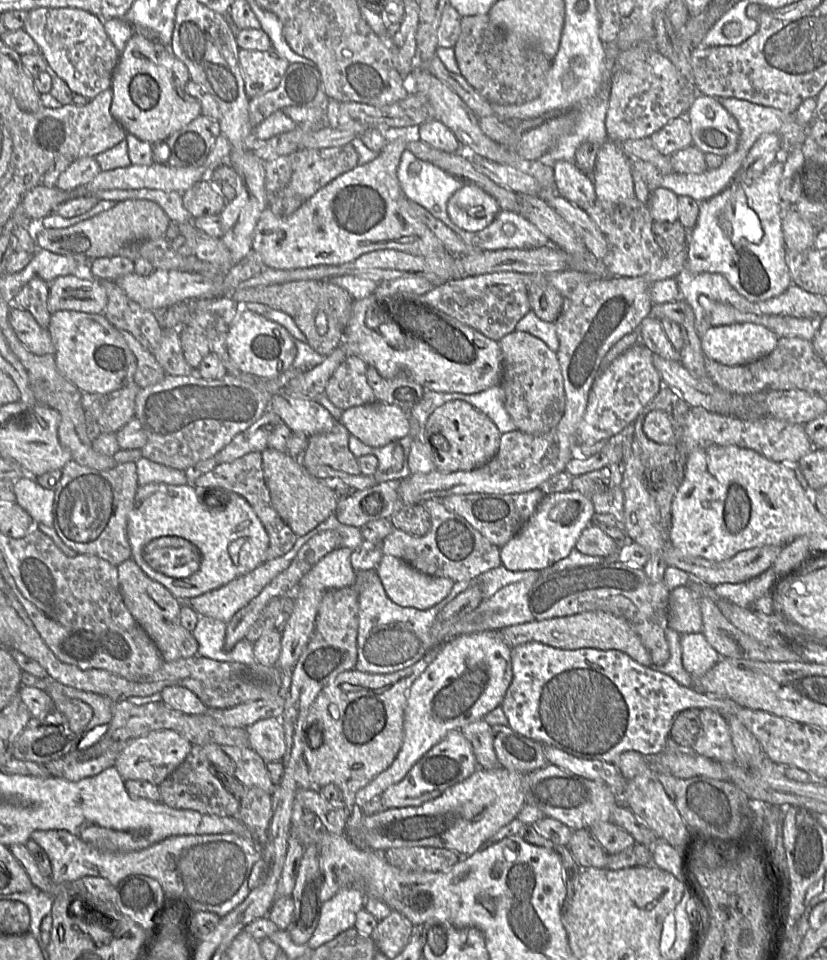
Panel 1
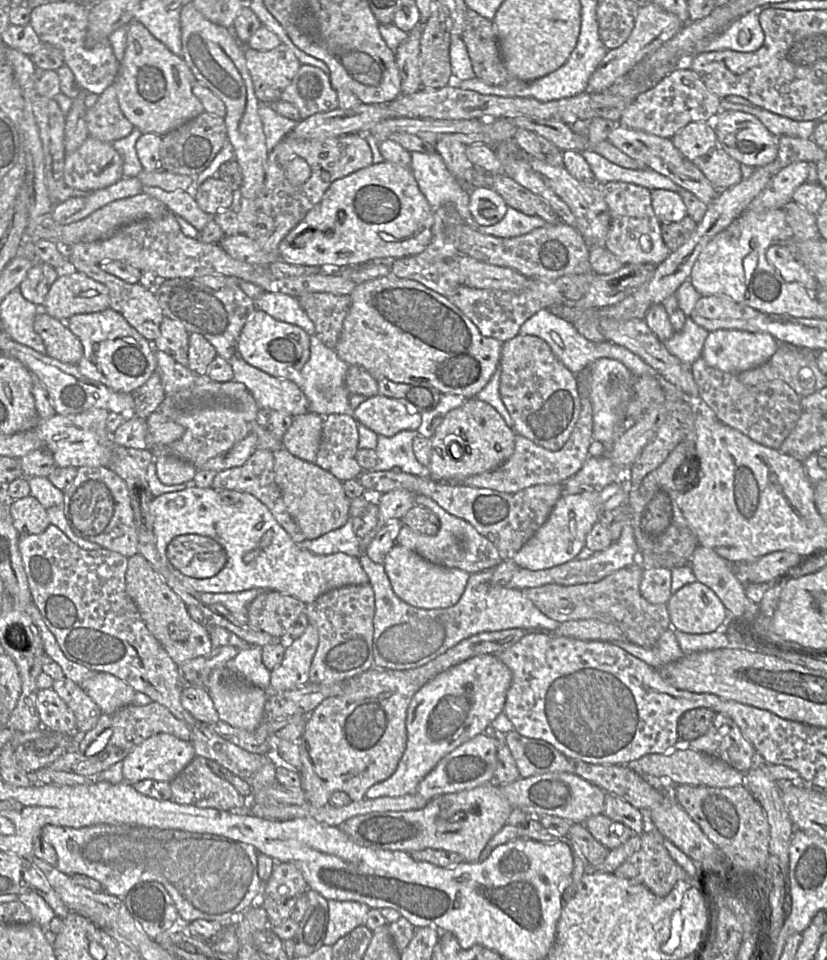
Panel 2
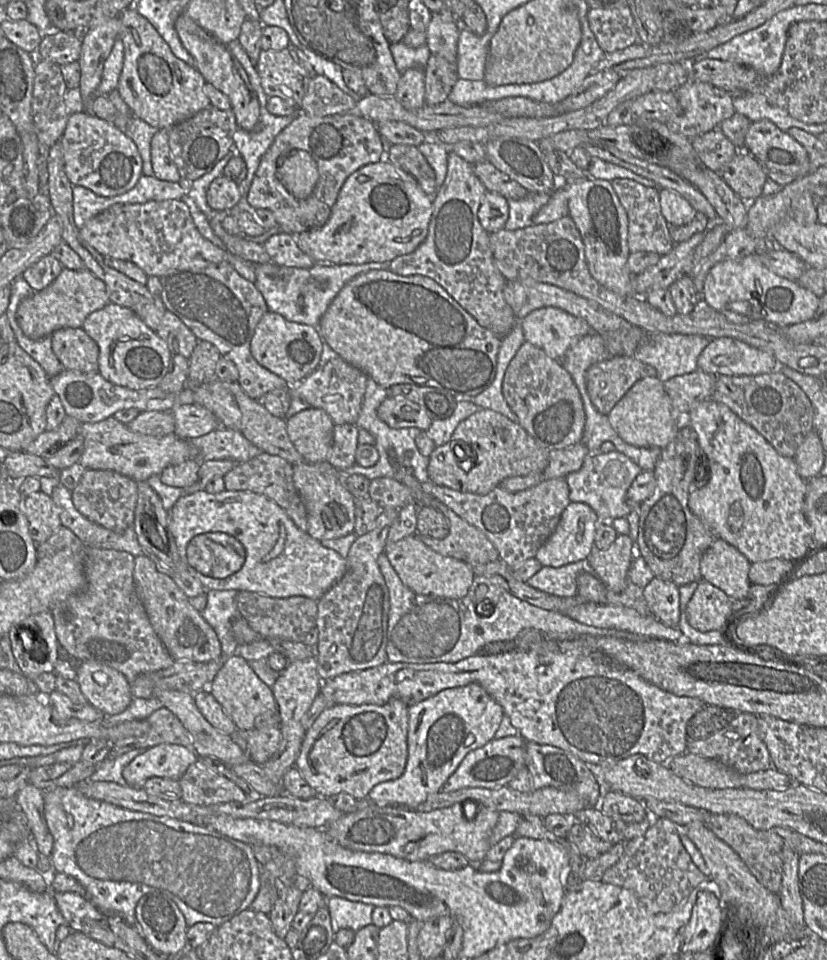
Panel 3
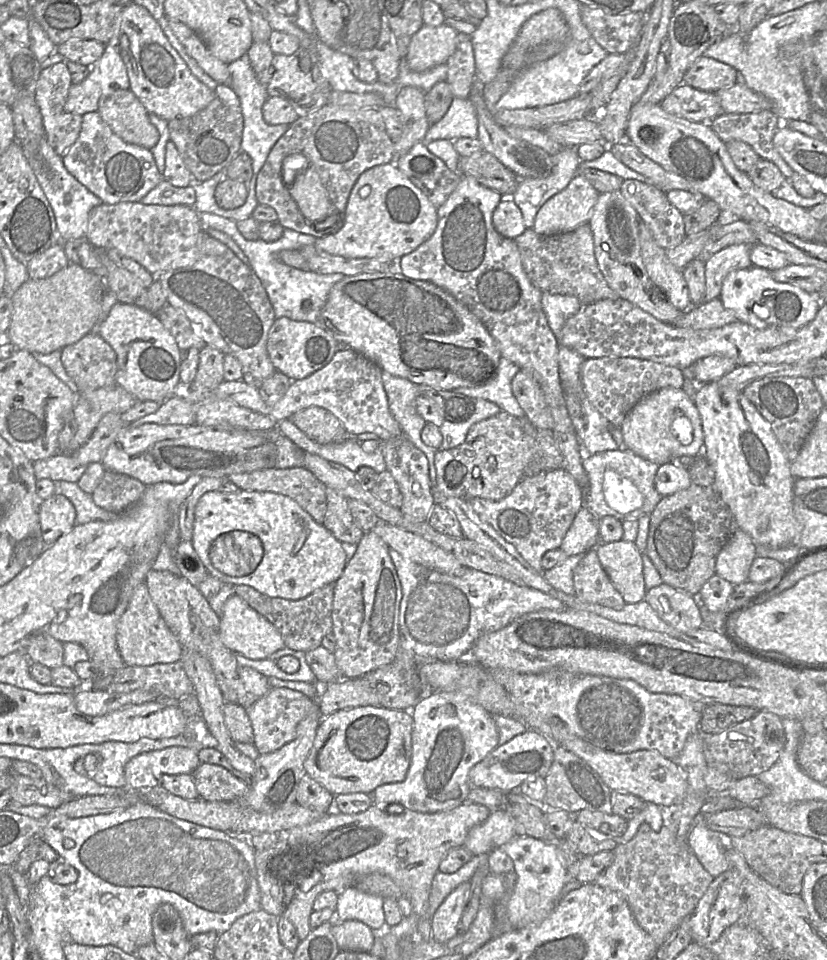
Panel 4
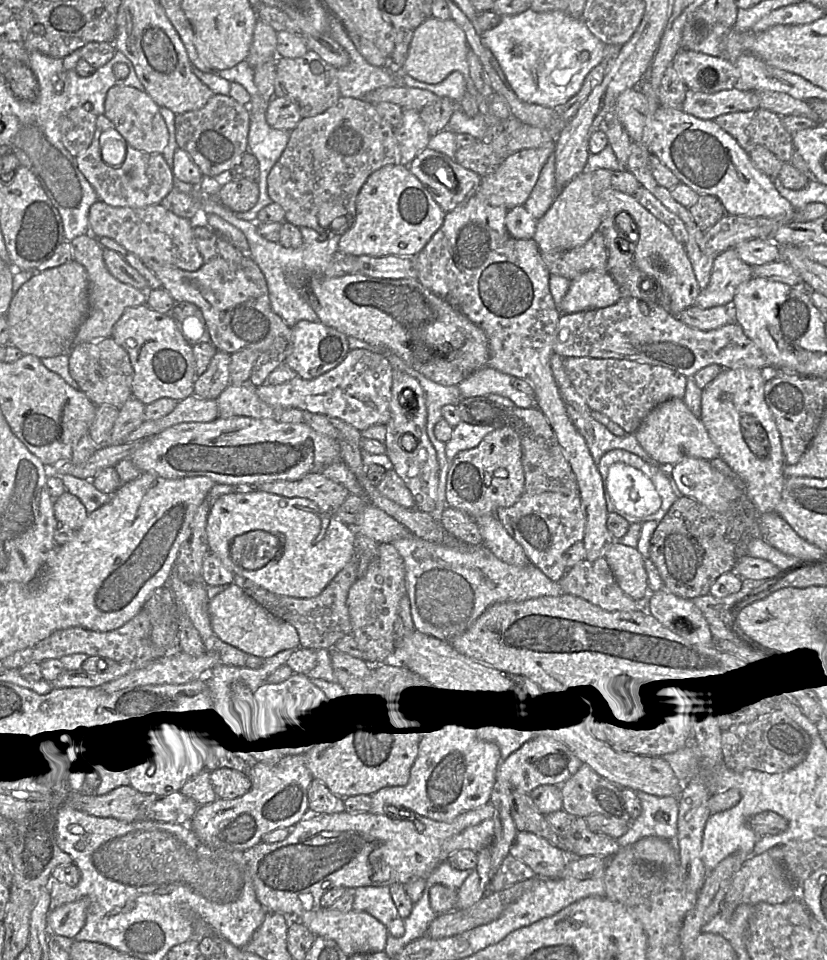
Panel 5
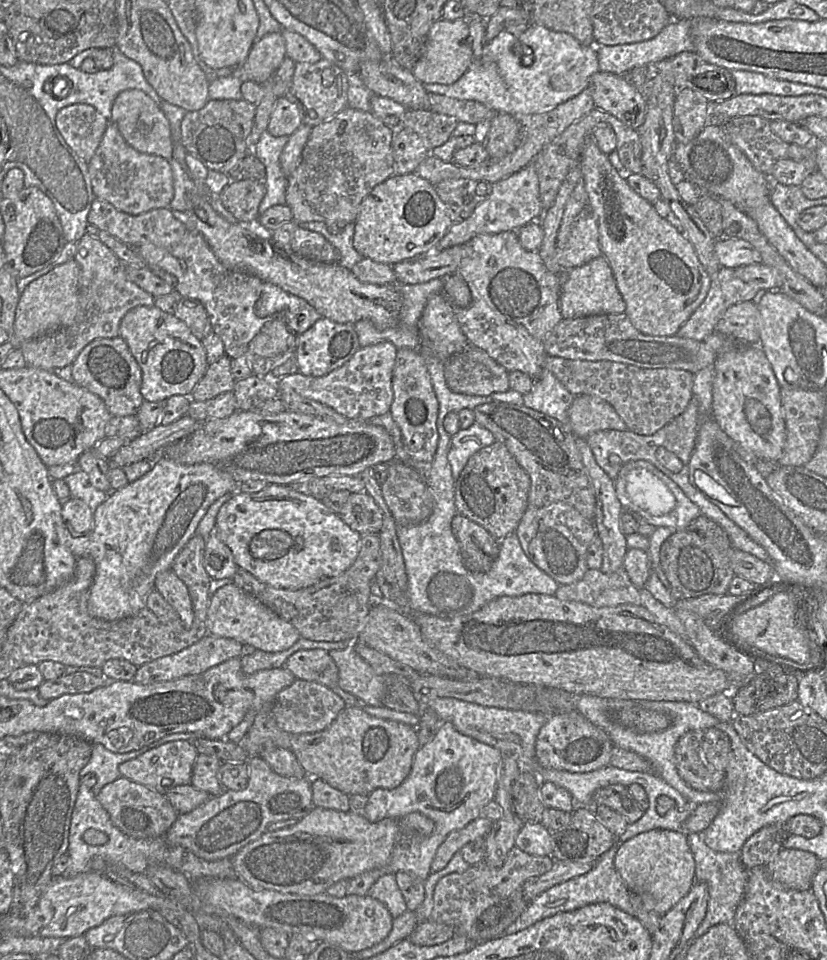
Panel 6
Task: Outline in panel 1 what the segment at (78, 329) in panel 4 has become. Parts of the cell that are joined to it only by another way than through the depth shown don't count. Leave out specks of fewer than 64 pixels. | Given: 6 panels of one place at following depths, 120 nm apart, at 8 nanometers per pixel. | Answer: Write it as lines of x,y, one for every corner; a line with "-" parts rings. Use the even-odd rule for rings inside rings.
88,267
78,274
59,276
50,283
48,297
50,313
60,310
72,310
90,314
102,314
106,304
107,293
100,283
92,277

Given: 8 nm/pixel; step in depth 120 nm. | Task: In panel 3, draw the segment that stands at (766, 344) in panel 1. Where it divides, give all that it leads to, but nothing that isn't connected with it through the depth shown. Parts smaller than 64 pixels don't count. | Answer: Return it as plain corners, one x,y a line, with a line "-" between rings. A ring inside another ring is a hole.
730,337
711,339
698,359
699,370
715,376
756,376
769,374
774,373
778,366
771,353
754,348

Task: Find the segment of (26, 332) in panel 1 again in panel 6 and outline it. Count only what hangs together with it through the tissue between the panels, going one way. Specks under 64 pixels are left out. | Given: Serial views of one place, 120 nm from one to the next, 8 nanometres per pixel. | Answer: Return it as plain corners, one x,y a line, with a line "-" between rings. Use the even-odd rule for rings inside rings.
119,336
91,341
71,366
74,383
100,397
112,416
135,415
144,401
140,393
140,367
127,343

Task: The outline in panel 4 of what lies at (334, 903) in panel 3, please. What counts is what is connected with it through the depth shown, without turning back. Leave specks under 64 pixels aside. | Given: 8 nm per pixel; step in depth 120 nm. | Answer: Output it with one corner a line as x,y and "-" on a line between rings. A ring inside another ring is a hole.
348,886
337,894
335,922
358,920
373,931
377,931
384,924
383,897
363,892
355,886

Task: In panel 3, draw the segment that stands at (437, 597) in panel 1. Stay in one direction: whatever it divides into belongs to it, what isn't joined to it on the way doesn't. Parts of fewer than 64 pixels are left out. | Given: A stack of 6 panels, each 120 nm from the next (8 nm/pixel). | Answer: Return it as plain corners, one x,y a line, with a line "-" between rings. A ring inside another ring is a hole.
416,534
409,535
397,542
385,546
384,552
403,584
416,594
458,599
467,594
469,587
472,584
474,573
467,563
439,554
424,544

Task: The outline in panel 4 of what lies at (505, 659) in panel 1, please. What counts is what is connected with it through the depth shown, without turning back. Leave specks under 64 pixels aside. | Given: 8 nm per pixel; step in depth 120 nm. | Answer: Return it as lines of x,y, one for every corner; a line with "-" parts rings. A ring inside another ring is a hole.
437,691
421,698
410,710
413,718
413,731
412,731
412,754
411,762
406,774
406,777
401,782
386,783
378,786
370,795
372,802
380,809
386,809
390,804
399,804
406,810
423,812
423,813
435,813
445,810
456,808
467,801
472,785
469,780
469,772
471,768
482,761
490,752
492,752
498,744
498,730
495,723
495,717
486,711
482,706
469,699
464,694
457,691

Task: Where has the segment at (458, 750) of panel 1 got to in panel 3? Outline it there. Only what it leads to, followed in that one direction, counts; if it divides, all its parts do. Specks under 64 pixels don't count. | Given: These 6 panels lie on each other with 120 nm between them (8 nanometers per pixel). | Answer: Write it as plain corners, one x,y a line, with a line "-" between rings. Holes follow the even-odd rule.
506,736
492,739
484,746
470,751
458,768
447,779
441,791
450,792
462,788
499,788
507,786
516,774
525,767
526,741
520,736

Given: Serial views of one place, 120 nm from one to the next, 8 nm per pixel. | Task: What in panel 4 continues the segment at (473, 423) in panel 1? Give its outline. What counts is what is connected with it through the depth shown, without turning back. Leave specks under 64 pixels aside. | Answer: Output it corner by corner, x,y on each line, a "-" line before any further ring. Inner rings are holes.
501,411
481,420
471,426
464,443
452,449
437,450
434,457
436,499
438,501
438,497
456,497
464,500
501,500
529,472
536,453
535,438
523,431
521,419

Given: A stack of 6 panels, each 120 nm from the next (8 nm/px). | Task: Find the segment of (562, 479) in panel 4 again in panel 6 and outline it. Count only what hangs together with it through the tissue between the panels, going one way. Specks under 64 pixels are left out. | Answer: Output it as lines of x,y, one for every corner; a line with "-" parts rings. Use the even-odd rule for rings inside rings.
554,502
548,506
534,508
529,506
514,531
521,547
529,559
552,577
559,585
567,585
581,580
589,569
586,552
596,536
593,521
585,518
575,507
565,502

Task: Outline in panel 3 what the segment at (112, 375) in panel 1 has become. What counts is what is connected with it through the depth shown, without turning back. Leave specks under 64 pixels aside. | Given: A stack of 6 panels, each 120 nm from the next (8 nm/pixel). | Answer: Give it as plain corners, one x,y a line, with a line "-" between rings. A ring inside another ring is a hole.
109,302
89,314
81,327
98,345
97,372
107,381
129,389
158,387
171,358
167,343
132,310

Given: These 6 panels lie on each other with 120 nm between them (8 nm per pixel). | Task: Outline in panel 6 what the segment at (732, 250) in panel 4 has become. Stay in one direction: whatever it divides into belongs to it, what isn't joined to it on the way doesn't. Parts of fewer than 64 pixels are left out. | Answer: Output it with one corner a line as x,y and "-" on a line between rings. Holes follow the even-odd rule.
720,267
711,280
707,296
700,306
681,326
678,335
693,340
703,340
715,331
715,326
732,305
753,300
760,292
754,284
740,280
734,269

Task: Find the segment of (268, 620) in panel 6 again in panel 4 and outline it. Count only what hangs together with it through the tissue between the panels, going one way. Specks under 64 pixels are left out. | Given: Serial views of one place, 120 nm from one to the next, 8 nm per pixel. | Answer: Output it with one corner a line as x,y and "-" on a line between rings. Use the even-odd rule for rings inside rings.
233,594
223,606
220,617
220,638
233,653
252,660
267,659
271,654
285,647
278,629
236,594

